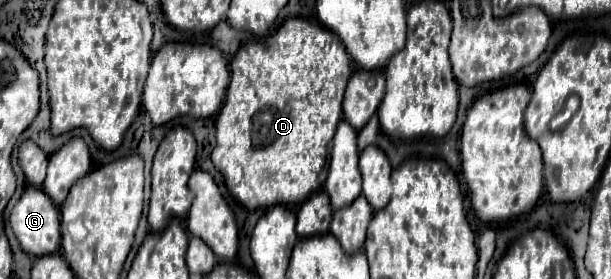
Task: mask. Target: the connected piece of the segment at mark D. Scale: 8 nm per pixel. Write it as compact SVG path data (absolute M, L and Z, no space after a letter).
M290 17L268 39L244 43L232 57L230 71L232 81L226 101L216 117L216 147L210 155L214 167L224 175L230 193L246 209L302 205L324 185L328 147L342 119L342 97L352 65L340 37L320 23Z

